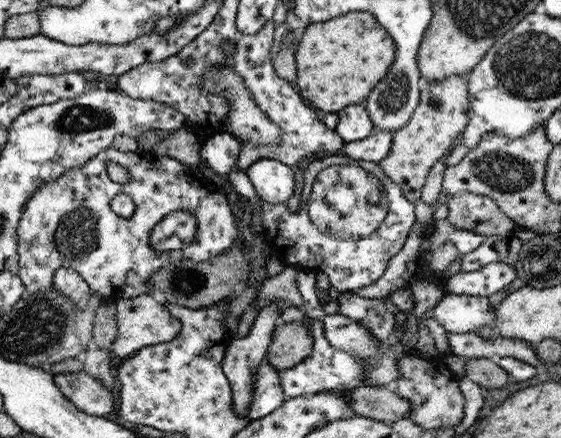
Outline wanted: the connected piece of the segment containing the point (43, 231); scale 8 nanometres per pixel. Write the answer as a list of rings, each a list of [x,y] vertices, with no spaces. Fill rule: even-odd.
[[[110,147],[103,149],[98,156],[79,168],[71,168],[59,179],[41,184],[35,194],[31,195],[26,207],[23,208],[23,217],[19,220],[18,253],[21,255],[19,275],[27,293],[48,291],[55,281],[57,268],[71,268],[75,270],[95,293],[99,293],[107,304],[116,305],[117,301],[143,294],[151,294],[149,280],[155,270],[177,262],[182,254],[180,251],[155,252],[151,248],[151,233],[159,221],[175,211],[189,211],[197,219],[197,234],[193,238],[193,245],[187,246],[183,254],[196,262],[204,262],[213,256],[233,246],[237,237],[235,217],[227,205],[223,191],[217,191],[216,183],[201,173],[199,165],[190,166],[173,157],[159,156],[150,151],[138,149],[134,153],[123,153]],[[106,162],[117,162],[120,166],[129,169],[127,184],[113,182],[105,167]],[[119,193],[129,195],[134,201],[135,209],[130,217],[122,217],[111,209],[111,199]]]

